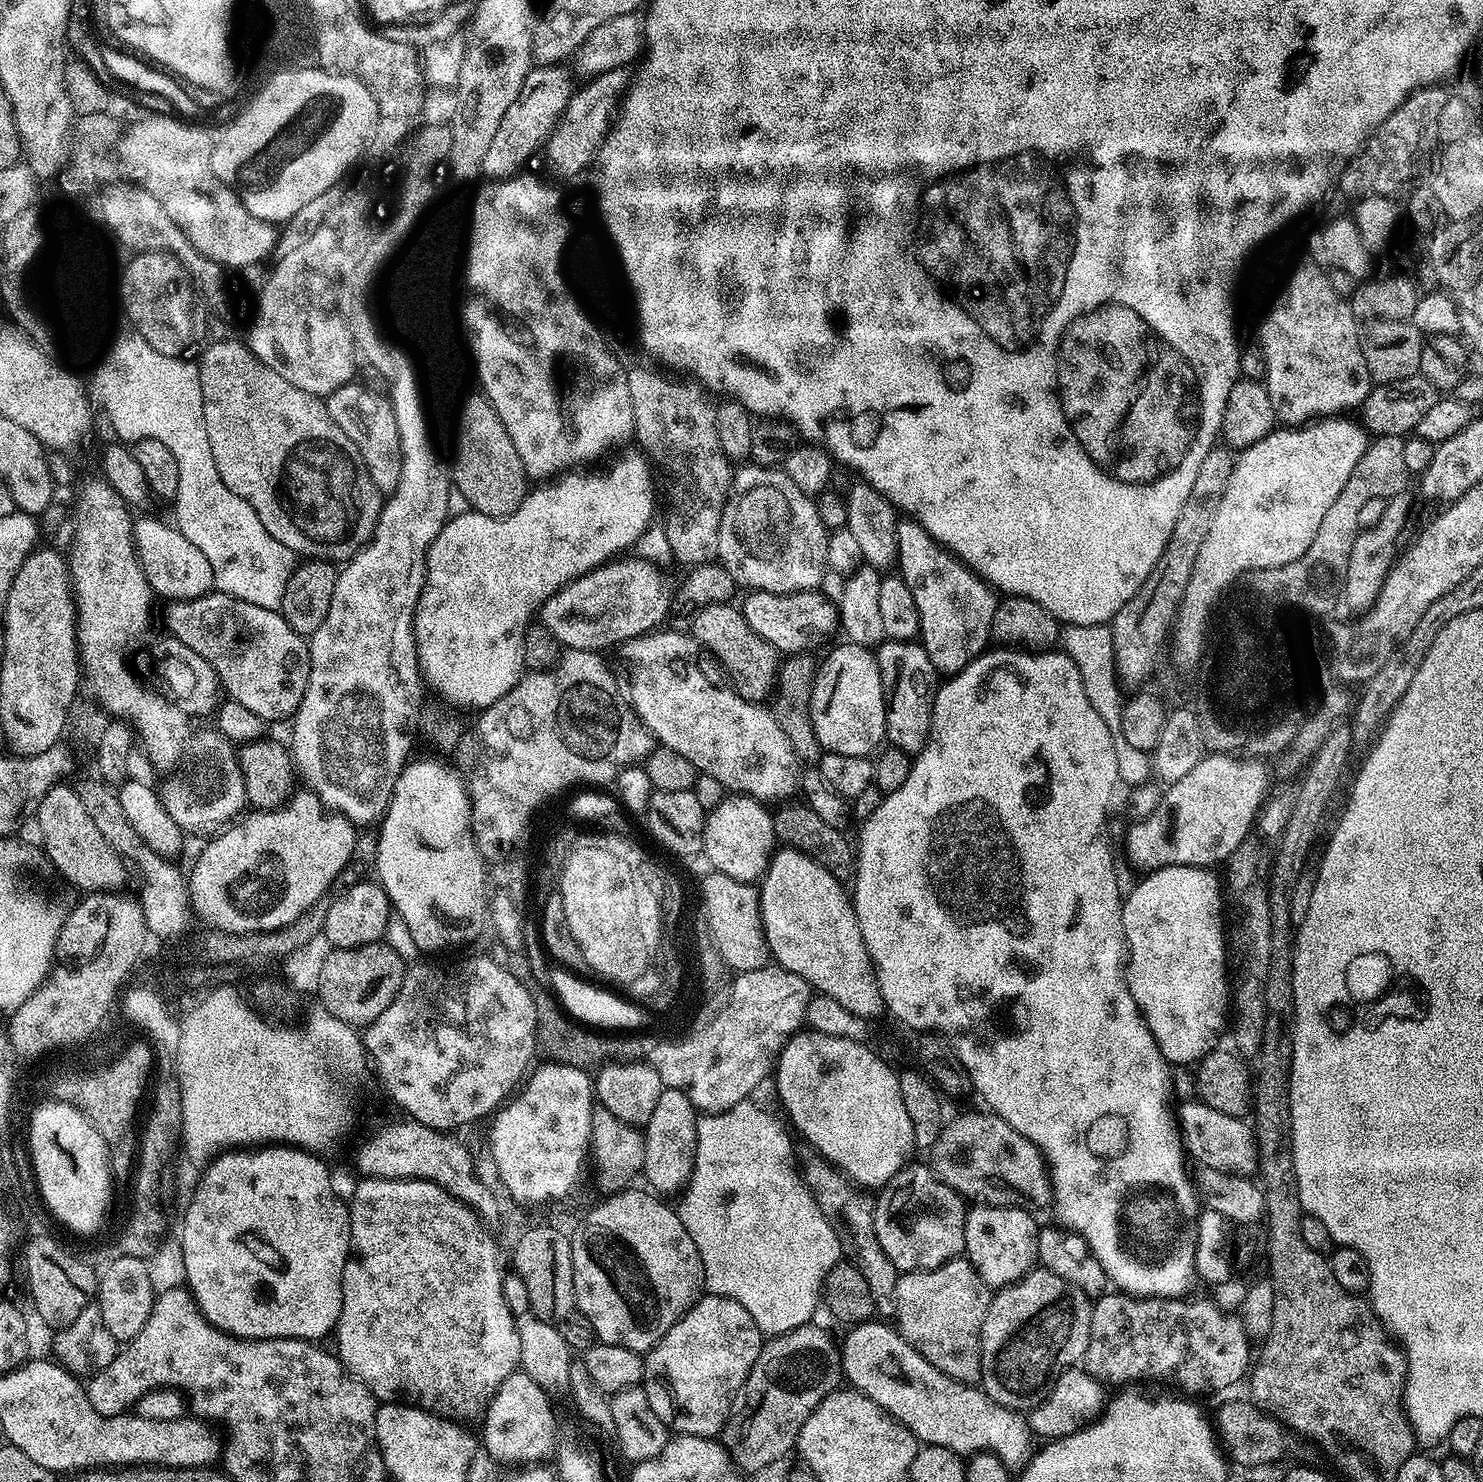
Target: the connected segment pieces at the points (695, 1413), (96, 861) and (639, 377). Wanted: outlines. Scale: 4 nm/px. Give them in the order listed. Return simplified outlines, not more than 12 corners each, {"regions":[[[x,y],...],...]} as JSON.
{"regions":[[[701,1295],[653,1346],[642,1385],[681,1436],[716,1438],[766,1343]],[[51,787],[34,813],[45,854],[83,893],[123,889],[77,789]],[[628,372],[671,559],[716,556],[734,468],[695,383]]]}

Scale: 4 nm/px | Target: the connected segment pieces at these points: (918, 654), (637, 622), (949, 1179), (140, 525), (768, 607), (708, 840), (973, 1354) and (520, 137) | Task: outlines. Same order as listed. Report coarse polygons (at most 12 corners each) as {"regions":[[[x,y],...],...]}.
{"regions":[[[885,639],[887,743],[921,752],[932,728],[937,675],[923,644]],[[613,559],[538,609],[565,649],[659,629],[670,592],[651,561]],[[991,1110],[949,1119],[931,1171],[989,1208],[1052,1203],[1044,1155]],[[137,519],[136,557],[168,602],[207,596],[210,562],[179,528]],[[749,591],[750,630],[780,654],[808,654],[838,632],[823,591]],[[728,794],[704,821],[703,855],[747,884],[767,872],[773,813]],[[967,1258],[896,1277],[894,1324],[976,1386],[993,1289]],[[536,66],[483,155],[485,181],[512,179],[573,94],[560,66]]]}

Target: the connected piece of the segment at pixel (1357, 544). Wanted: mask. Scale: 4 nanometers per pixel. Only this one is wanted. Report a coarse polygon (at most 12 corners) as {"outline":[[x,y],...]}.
{"outline":[[1409,491],[1387,499],[1350,550],[1343,619],[1371,610],[1395,564],[1412,510]]}

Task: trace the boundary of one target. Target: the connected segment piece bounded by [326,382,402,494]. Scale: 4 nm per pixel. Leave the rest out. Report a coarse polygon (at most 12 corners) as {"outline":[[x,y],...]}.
{"outline":[[359,382],[326,397],[374,486],[402,474],[392,401]]}

